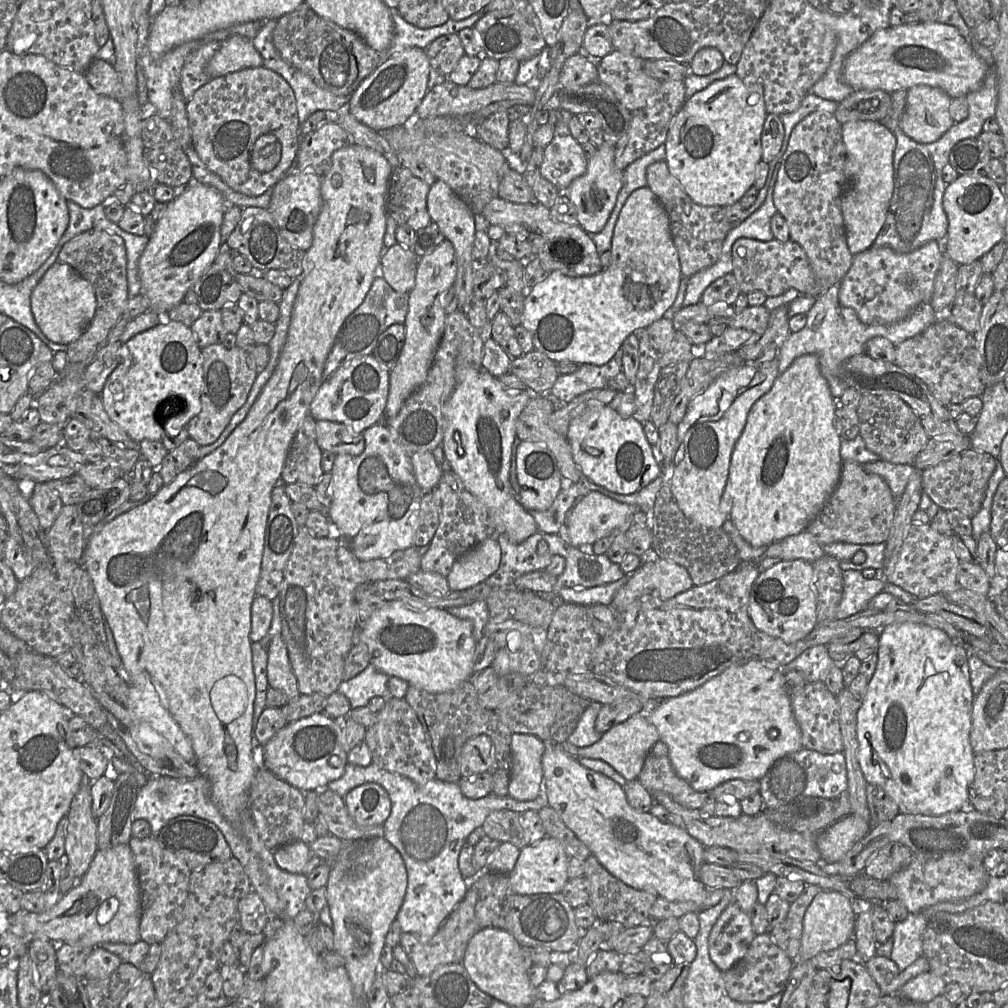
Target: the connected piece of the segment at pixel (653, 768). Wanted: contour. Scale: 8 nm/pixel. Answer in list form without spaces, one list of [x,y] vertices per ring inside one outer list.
[[[658,740],[647,754],[638,781],[651,794],[662,791],[689,809],[700,809],[708,792],[695,790],[673,769],[668,746]]]

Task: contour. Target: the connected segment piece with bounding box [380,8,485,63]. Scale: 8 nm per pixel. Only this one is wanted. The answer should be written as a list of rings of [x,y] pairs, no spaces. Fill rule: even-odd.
[[[390,9],[394,24],[394,35],[387,50],[380,52],[381,63],[409,48],[420,48],[426,50],[438,37],[448,34],[458,34],[464,28],[474,27],[485,13],[480,11],[464,20],[449,20],[443,25],[421,29],[405,21],[398,9]]]

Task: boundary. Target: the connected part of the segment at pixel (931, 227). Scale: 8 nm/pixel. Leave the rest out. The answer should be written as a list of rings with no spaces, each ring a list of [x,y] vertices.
[[[995,62],[994,65],[989,67],[982,87],[977,91],[968,93],[966,95],[966,100],[969,106],[968,117],[961,122],[954,123],[954,125],[936,142],[930,144],[918,143],[909,138],[901,127],[893,131],[896,137],[893,160],[893,195],[890,200],[885,224],[872,247],[888,247],[899,253],[910,253],[919,249],[929,241],[936,240],[942,241],[944,248],[948,231],[948,218],[943,208],[943,196],[947,184],[943,180],[942,169],[949,163],[950,151],[957,142],[967,138],[978,138],[983,131],[984,122],[989,118],[995,117],[998,103],[998,82]]]

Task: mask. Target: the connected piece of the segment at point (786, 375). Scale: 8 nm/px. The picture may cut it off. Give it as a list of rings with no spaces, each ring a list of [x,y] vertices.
[[[806,354],[795,359],[784,373],[779,374],[770,391],[759,398],[751,407],[743,432],[732,453],[728,480],[721,498],[721,509],[728,514],[740,536],[752,547],[769,546],[806,530],[838,486],[843,460],[840,455],[841,438],[835,421],[836,405],[837,402],[831,395],[828,382],[821,373],[818,358],[814,354]]]

